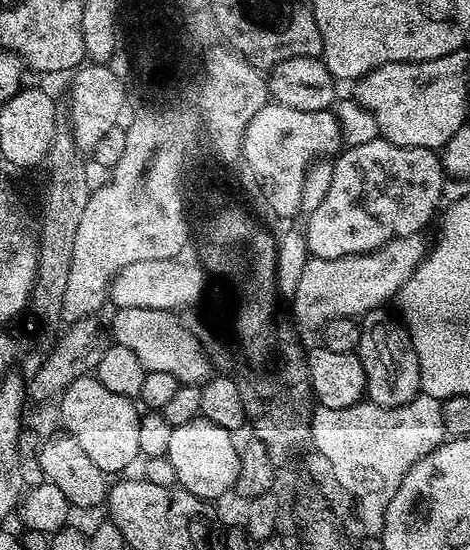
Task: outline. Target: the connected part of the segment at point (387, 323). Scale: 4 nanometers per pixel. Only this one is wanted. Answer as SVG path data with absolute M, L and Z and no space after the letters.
M380 307L364 316L361 321L361 339L357 356L363 364L367 380L366 400L385 408L407 405L421 393L419 387L419 360L411 346L406 324L398 316L386 313Z

